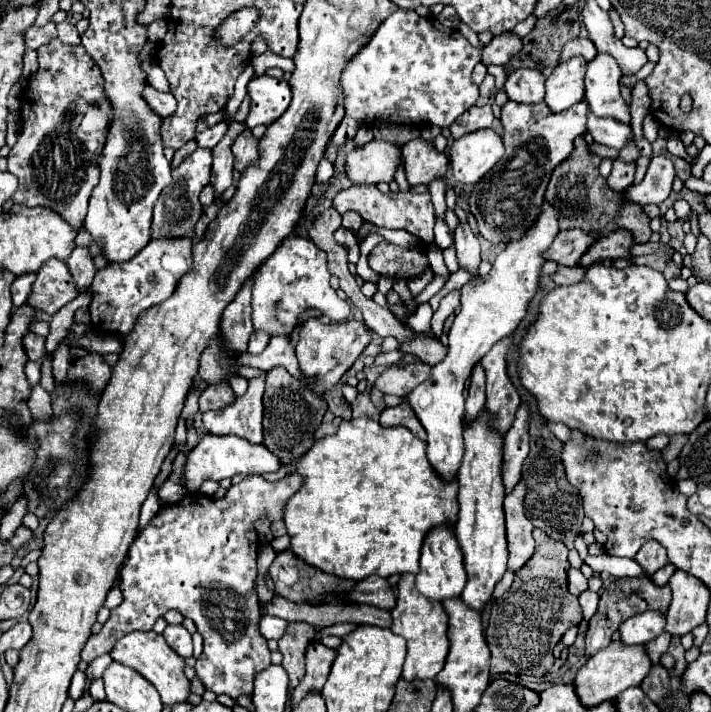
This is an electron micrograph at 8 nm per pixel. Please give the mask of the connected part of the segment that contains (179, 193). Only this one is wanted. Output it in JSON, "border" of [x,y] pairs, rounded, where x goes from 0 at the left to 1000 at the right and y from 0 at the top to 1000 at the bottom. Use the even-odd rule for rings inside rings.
{"border":[[[276,209],[253,235],[242,237],[242,260],[228,268],[219,291],[217,291],[217,310],[214,310],[214,333],[250,333],[267,330],[273,333],[273,316],[284,302],[284,288],[278,282],[281,268],[295,257],[298,240],[298,209]]]}

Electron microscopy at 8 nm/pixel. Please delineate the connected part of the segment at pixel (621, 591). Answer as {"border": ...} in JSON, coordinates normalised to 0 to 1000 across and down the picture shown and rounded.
{"border":[[[889,810],[889,813],[866,813],[861,822],[852,824],[852,830],[844,836],[844,847],[841,847],[841,858],[835,861],[835,867],[827,875],[827,886],[824,886],[824,923],[835,920],[838,914],[855,909],[855,903],[861,900],[861,889],[869,886],[869,881],[886,869],[895,861],[911,858],[911,855],[928,855],[937,858],[942,853],[942,824],[925,824],[920,822],[920,816],[914,810]]]}

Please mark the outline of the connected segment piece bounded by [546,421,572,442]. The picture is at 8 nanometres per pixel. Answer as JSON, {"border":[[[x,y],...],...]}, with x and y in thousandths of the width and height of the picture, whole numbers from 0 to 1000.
{"border":[[[769,591],[771,600],[779,611],[790,621],[797,621],[803,615],[805,603],[790,594],[776,594]]]}

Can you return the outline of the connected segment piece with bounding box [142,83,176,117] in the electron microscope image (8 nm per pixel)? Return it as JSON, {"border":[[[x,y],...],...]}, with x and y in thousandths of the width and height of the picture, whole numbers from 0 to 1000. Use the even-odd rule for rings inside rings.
{"border":[[[205,117],[205,119],[203,119],[200,136],[205,139],[208,150],[211,150],[217,159],[222,159],[225,164],[233,164],[233,162],[239,159],[236,147],[248,145],[248,139],[245,139],[239,131],[228,131],[228,128],[219,128],[219,125],[217,125],[211,117]]]}

